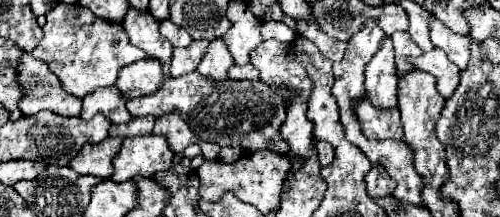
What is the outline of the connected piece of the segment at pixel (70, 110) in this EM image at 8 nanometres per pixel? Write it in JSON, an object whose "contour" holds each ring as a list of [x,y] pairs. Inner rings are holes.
{"contour":[[[23,54],[21,64],[19,64],[19,76],[31,76],[25,80],[23,100],[19,104],[25,116],[33,116],[41,110],[55,112],[65,118],[79,116],[81,98],[67,94],[61,88],[55,74],[47,68],[47,64],[33,58],[31,54]]]}

